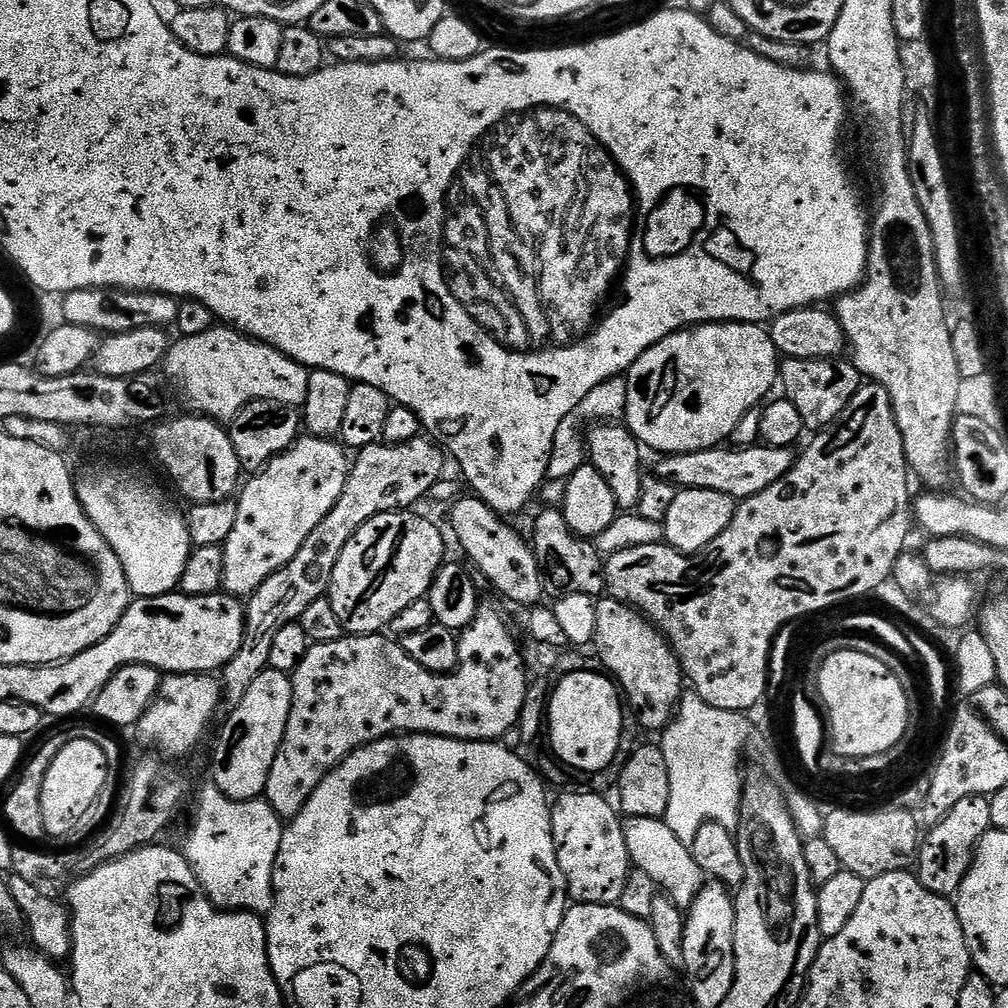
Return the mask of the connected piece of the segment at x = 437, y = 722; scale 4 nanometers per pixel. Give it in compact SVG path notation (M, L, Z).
M488 602L481 603L472 621L459 633L458 639L460 642L458 658L460 660L456 663L456 669L453 672L431 672L422 666L418 666L418 662L414 662L414 658L410 658L404 653L395 639L389 638L384 634L374 636L353 636L346 634L341 640L326 642L325 644L312 644L307 654L302 658L300 665L296 667L296 671L291 673L292 709L290 710L290 718L286 722L286 734L282 738L282 746L274 758L274 766L270 766L270 778L266 782L266 790L264 791L264 796L270 807L282 818L291 818L298 815L302 810L302 806L306 806L310 794L314 794L316 787L324 781L324 776L333 772L354 749L375 740L381 740L387 736L423 734L426 736L445 736L446 738L454 738L455 740L486 740L496 742L508 730L517 727L519 725L519 716L522 714L523 700L526 698L530 683L530 676L524 673L524 660L520 657L520 648L516 645L515 638L512 637L512 628L508 625L507 618L494 605L488 604Z

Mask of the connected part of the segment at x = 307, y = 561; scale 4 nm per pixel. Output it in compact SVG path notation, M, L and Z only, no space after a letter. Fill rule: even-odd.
M417 438L401 444L385 444L383 442L371 444L355 453L348 469L348 481L344 487L344 493L334 506L334 510L330 510L330 514L326 514L326 518L322 518L322 522L318 522L318 526L314 526L314 530L310 530L310 538L306 538L306 542L302 542L302 550L298 550L298 554L294 554L294 558L289 564L282 566L274 574L270 574L270 578L266 578L266 582L262 582L262 586L258 586L258 590L253 592L247 601L244 641L238 654L234 654L234 658L230 658L228 665L222 669L222 696L227 703L229 700L229 705L236 705L244 697L246 690L250 690L250 682L254 682L254 678L258 678L258 674L262 674L268 667L270 645L274 643L274 634L278 634L278 630L282 630L282 626L297 623L302 610L306 610L306 606L310 606L310 602L321 599L327 593L328 583L334 574L334 566L338 566L338 558L342 554L346 542L350 542L350 538L354 538L357 530L370 518L383 512L408 510L413 507L412 503L415 500L423 501L430 486L433 486L445 475L444 460L446 461L445 453L428 438Z

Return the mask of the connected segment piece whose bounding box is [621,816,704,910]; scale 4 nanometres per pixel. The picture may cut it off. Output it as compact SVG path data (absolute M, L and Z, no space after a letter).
M629 816L621 823L629 863L639 872L650 875L656 884L682 910L691 907L704 885L704 875L694 862L689 845L683 844L663 819Z

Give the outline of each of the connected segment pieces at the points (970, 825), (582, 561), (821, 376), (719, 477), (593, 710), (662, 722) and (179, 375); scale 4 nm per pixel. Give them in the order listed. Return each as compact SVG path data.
M971 796L954 802L950 814L927 829L918 849L918 875L926 890L945 898L955 897L962 886L964 875L972 865L976 844L992 828L990 822L990 799L987 796Z
M548 506L542 510L534 522L530 543L542 574L545 595L552 600L570 594L599 597L605 591L602 556L591 541L573 534L561 509Z
M848 358L835 360L789 360L785 359L778 368L778 384L784 392L783 399L794 402L798 414L802 414L805 429L819 430L832 424L846 406L850 398L858 394L862 377L855 364Z
M717 446L697 452L661 455L654 472L666 482L676 485L677 489L718 490L718 494L732 496L739 502L766 490L766 486L774 486L778 478L792 469L796 457L797 453L792 448L753 446L733 450L728 446Z
M572 670L561 675L551 689L547 699L546 736L552 743L551 755L560 764L573 773L591 774L610 767L621 751L625 705L621 689L607 675L582 671Z
M597 599L594 626L594 649L600 655L601 662L609 668L607 671L614 677L615 683L622 689L630 708L632 703L641 726L657 730L667 728L686 688L680 662L671 644L651 620L637 612L631 604L624 604L620 600Z
M213 326L210 330L206 330L206 334L194 334L193 336L180 336L173 339L168 345L168 353L164 355L164 362L162 365L163 375L167 376L169 381L184 395L184 404L189 413L208 416L212 420L221 422L231 422L237 414L239 414L244 407L255 400L273 400L279 404L290 404L293 406L303 405L306 398L306 386L308 385L309 369L303 368L298 362L294 362L286 354L282 354L277 348L272 348L268 344L262 344L259 340L252 340L249 336L244 336L237 332L235 328L227 326Z

